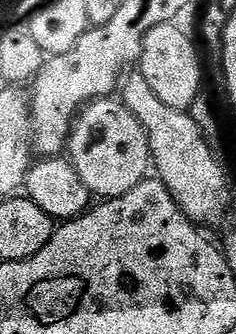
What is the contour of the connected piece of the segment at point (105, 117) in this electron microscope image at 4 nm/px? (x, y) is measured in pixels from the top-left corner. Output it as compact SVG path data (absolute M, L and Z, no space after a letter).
M101 97L99 101L90 101L81 109L79 117L72 125L72 133L68 136L66 153L78 171L82 183L86 183L89 194L96 196L97 193L97 198L100 199L126 195L126 191L138 187L138 183L145 180L150 173L152 152L146 131L142 123L138 123L136 116L124 106L123 100L112 97Z

